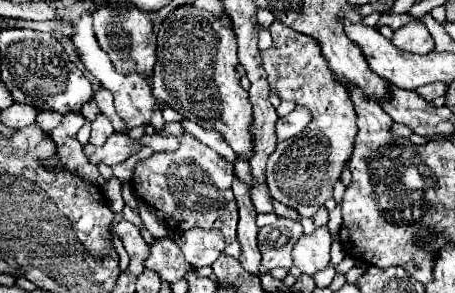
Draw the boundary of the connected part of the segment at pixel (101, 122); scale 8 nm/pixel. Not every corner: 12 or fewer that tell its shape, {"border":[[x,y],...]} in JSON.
{"border":[[99,112],[91,124],[93,146],[103,146],[115,130],[109,118]]}

